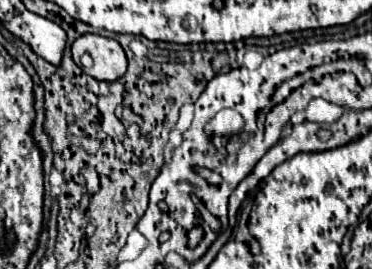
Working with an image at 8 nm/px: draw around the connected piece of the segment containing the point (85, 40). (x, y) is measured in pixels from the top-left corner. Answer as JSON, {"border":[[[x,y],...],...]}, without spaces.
{"border":[[[83,34],[73,42],[73,60],[79,64],[79,58],[83,54],[93,56],[93,68],[89,70],[89,76],[105,82],[119,80],[127,70],[127,58],[119,42],[97,36],[97,34]]]}

